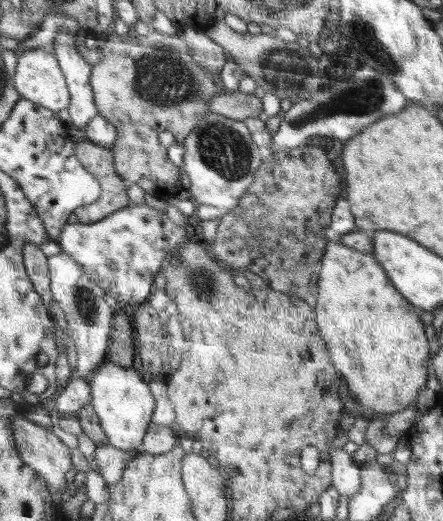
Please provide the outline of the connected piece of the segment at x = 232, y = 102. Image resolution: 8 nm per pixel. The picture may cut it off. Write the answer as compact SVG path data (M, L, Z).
M226 91L210 100L210 112L245 121L248 118L262 117L263 103L255 95L241 91Z

